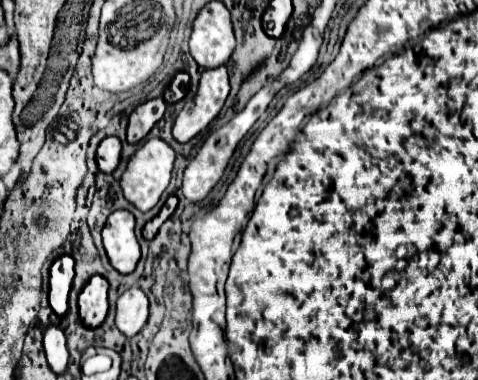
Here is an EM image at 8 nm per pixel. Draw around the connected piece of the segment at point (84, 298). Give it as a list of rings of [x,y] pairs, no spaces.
[[[102,275],[92,277],[78,297],[80,319],[86,327],[100,327],[108,313],[108,281]]]

